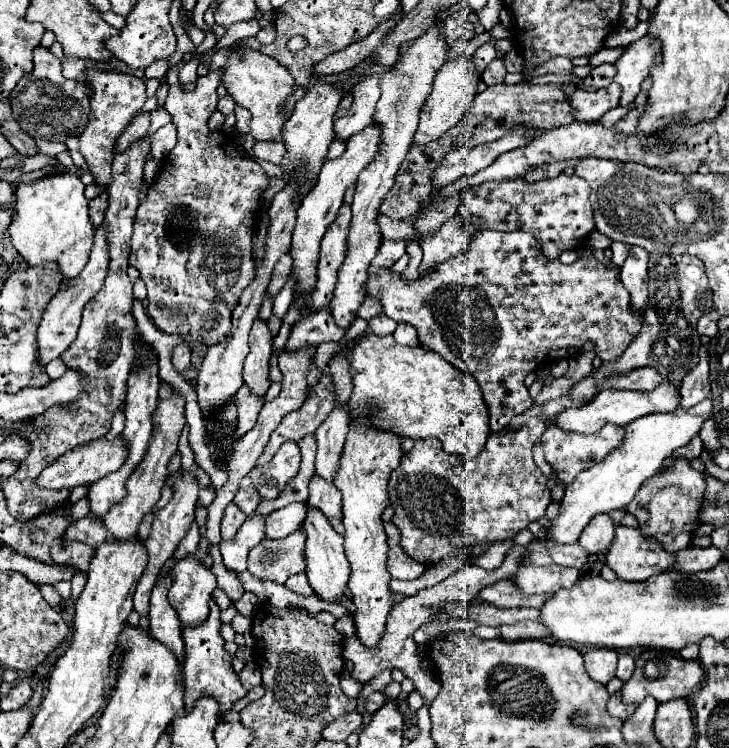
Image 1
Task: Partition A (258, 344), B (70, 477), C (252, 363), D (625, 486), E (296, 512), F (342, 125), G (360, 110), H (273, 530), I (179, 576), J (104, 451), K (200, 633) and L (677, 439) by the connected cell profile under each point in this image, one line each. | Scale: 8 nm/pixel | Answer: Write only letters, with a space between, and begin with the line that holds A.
A C
B J
D L
E H
F G
I
K

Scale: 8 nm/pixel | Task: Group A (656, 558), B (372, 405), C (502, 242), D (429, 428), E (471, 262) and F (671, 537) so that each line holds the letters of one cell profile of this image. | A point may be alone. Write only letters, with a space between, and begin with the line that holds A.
A
B D
C E
F

